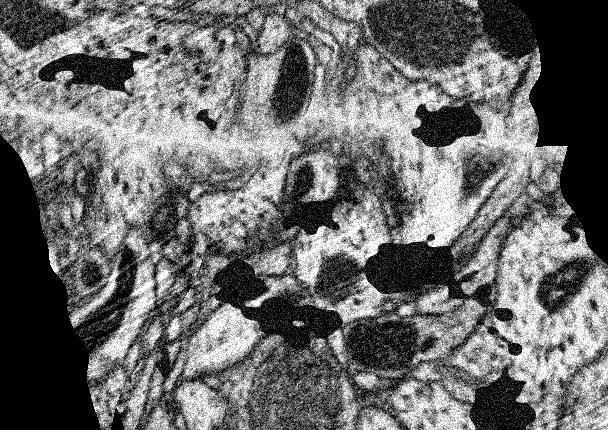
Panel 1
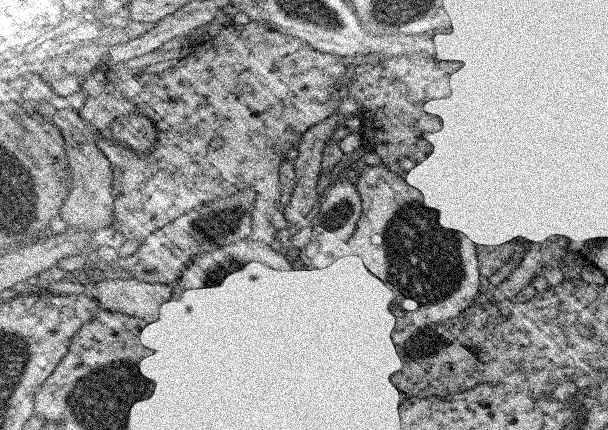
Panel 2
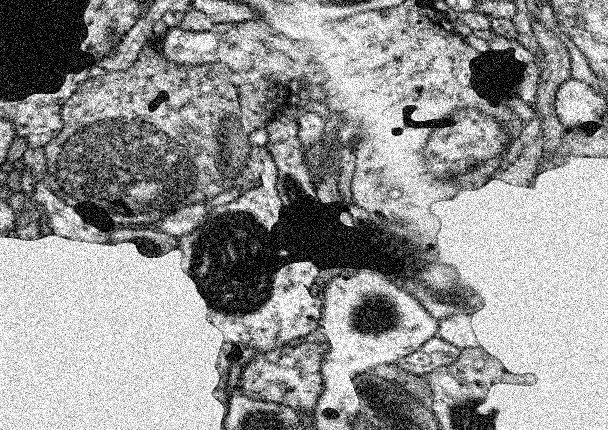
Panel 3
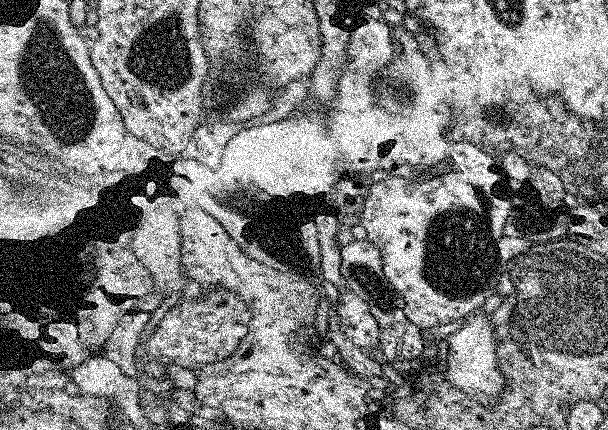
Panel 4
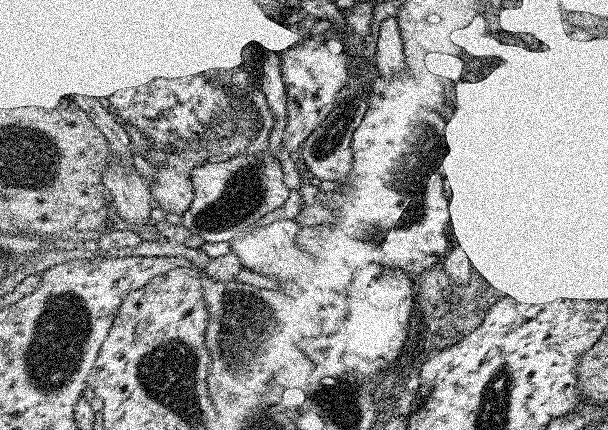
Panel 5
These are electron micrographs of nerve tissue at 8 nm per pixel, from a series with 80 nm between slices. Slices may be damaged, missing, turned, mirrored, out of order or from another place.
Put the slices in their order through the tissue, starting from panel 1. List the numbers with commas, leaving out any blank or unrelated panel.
1, 5, 4, 3, 2

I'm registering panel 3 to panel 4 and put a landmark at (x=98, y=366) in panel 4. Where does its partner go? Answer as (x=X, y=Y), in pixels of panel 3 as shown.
(x=574, y=115)

